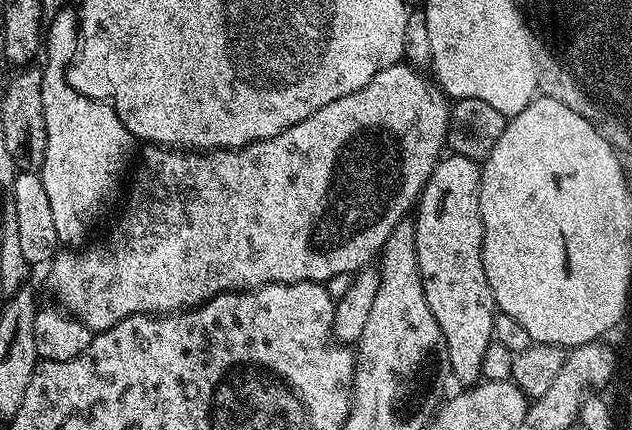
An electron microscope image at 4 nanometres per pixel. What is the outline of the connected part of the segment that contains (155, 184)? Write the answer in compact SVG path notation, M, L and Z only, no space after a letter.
M400 61L393 64L389 69L381 69L381 73L377 73L377 77L373 77L373 81L369 81L369 85L365 85L361 89L357 89L357 93L349 93L349 97L337 97L337 101L329 101L329 105L325 105L321 109L317 109L317 113L313 113L309 117L305 117L305 121L301 121L297 125L293 125L289 129L285 129L281 133L277 133L277 137L269 137L268 139L258 139L255 143L250 143L244 147L232 147L230 149L220 149L218 151L205 151L202 153L184 153L179 149L169 147L157 147L147 145L142 148L143 164L135 171L135 184L131 187L131 200L127 203L127 212L119 219L119 224L108 233L107 239L103 239L100 243L95 243L79 260L75 263L74 250L63 249L56 254L55 258L49 264L51 272L47 275L47 283L51 286L51 291L55 294L54 302L63 310L68 311L70 315L74 315L76 319L86 325L93 333L98 333L109 329L113 325L117 325L117 321L125 321L125 317L133 317L134 315L170 315L177 311L185 311L192 307L198 307L200 303L206 303L215 295L225 295L229 291L246 291L257 287L264 287L270 283L321 283L326 284L327 280L337 277L338 275L351 275L352 273L368 266L383 250L385 241L389 237L389 233L393 233L393 229L398 223L402 222L408 213L416 206L419 194L423 192L423 186L429 181L429 177L433 173L435 164L439 162L445 151L447 142L447 122L451 116L449 110L449 99L447 95L439 89L438 86L430 78L429 80L423 76L422 70L416 69L406 62Z

